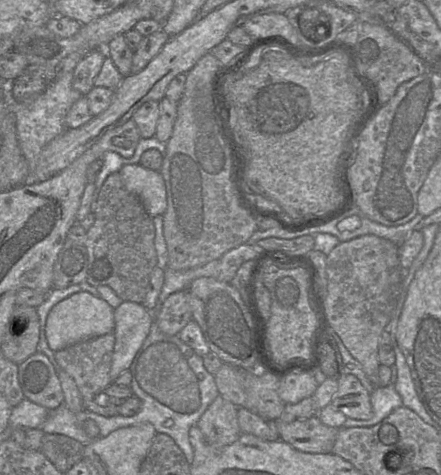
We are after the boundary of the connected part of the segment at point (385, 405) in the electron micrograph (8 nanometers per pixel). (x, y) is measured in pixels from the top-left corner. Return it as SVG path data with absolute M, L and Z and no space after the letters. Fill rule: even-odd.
M392 385L375 387L370 393L372 417L365 420L347 418L343 427L370 427L385 419L393 410L403 406L402 399Z

